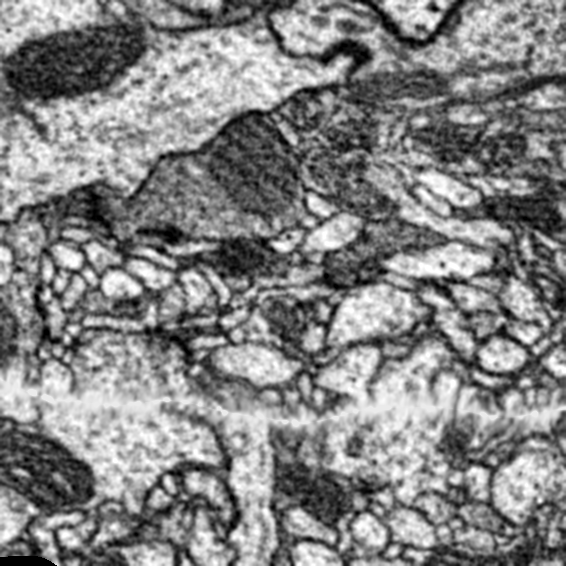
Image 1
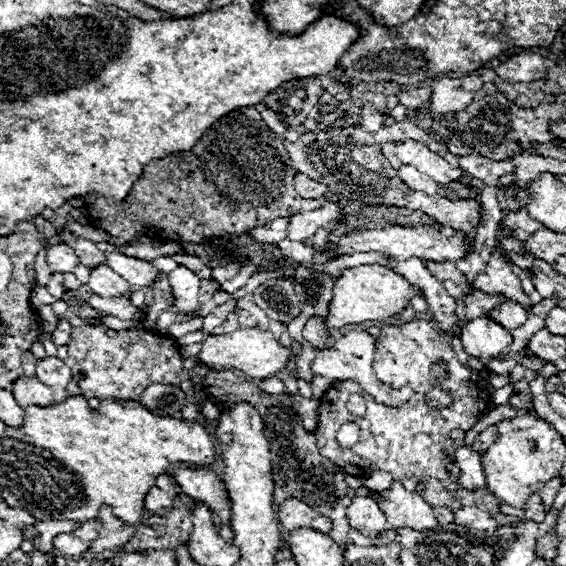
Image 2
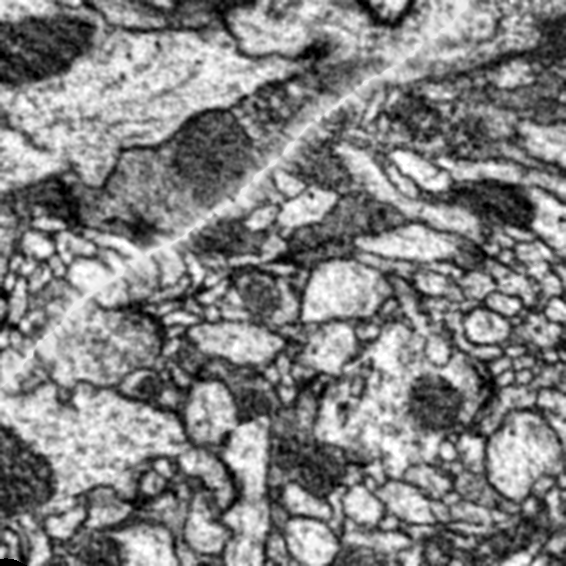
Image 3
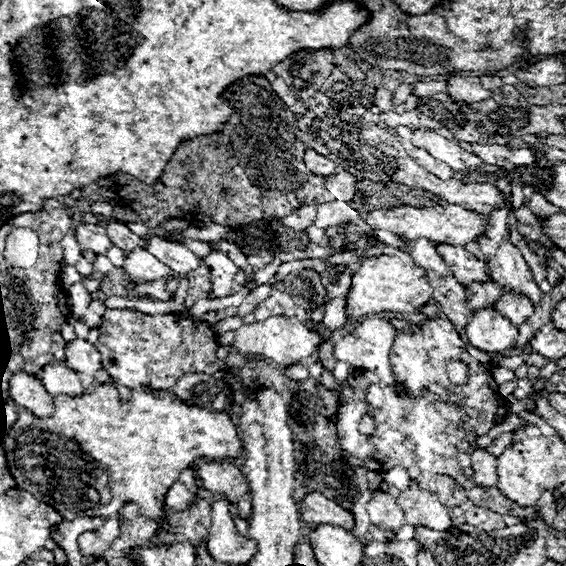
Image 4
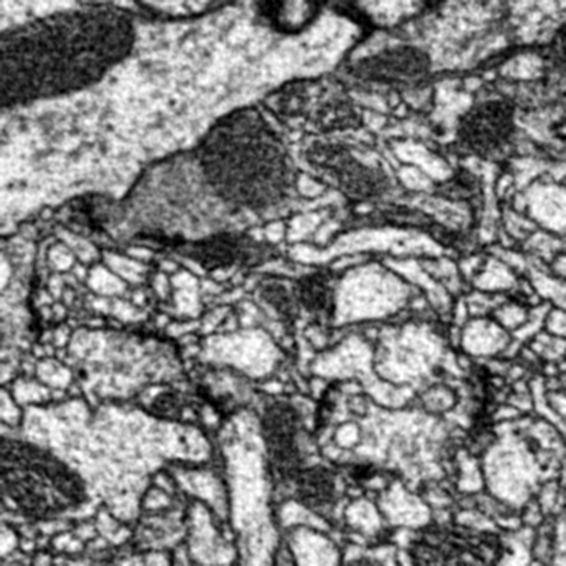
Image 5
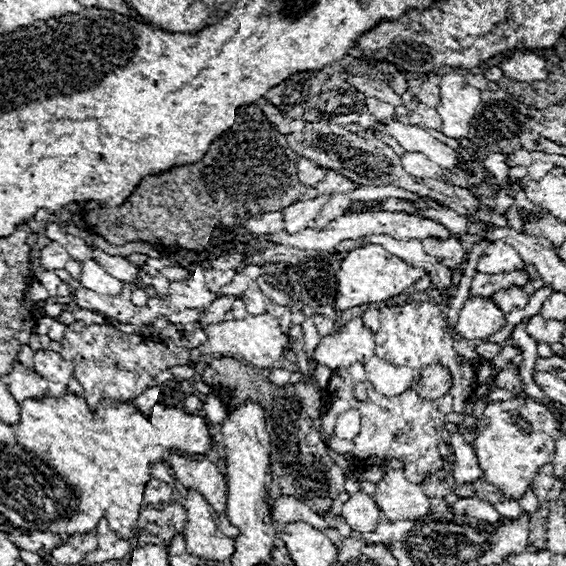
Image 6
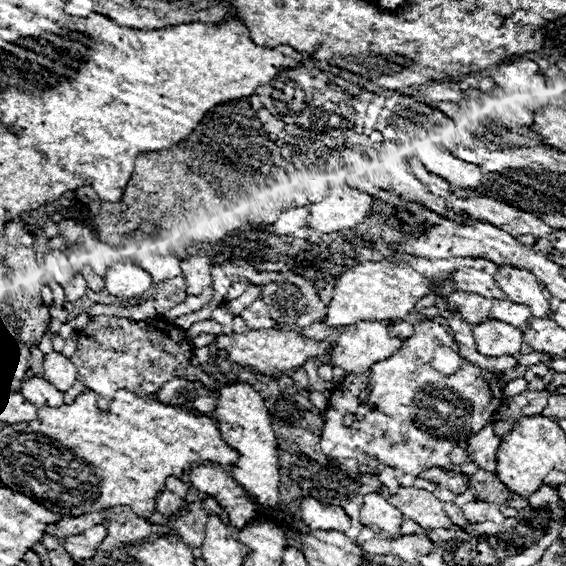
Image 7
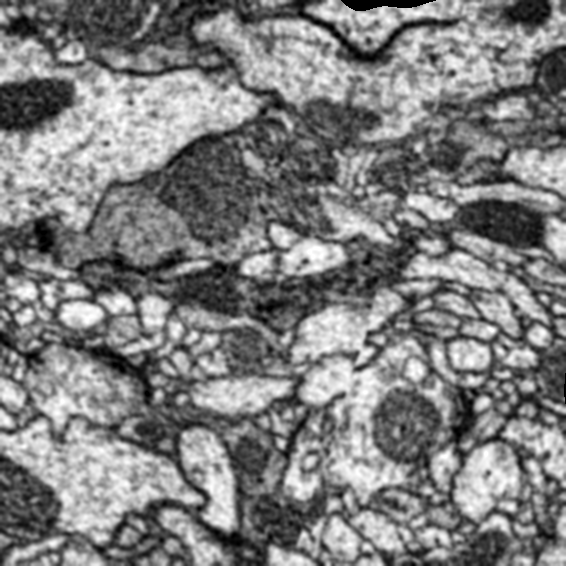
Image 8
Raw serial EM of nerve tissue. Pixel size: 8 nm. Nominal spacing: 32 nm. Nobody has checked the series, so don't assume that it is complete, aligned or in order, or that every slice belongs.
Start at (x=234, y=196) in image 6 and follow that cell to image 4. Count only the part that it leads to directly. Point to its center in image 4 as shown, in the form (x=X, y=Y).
(x=265, y=164)

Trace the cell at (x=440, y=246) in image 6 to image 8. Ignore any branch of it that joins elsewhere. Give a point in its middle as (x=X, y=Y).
(x=448, y=300)

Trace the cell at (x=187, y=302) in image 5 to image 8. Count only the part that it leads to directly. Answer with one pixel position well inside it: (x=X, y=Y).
(x=154, y=308)

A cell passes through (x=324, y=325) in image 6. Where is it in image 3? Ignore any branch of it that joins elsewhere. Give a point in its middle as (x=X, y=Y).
(x=289, y=311)

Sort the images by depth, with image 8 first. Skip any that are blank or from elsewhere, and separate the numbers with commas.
8, 7, 3, 1, 4, 2, 5, 6

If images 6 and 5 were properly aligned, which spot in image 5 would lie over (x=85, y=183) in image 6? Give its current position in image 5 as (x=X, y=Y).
(x=89, y=178)

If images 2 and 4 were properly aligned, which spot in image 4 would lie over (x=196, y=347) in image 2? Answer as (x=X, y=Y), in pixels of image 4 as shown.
(x=229, y=336)

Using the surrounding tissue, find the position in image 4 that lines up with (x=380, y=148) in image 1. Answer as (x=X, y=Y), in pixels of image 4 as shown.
(x=379, y=109)

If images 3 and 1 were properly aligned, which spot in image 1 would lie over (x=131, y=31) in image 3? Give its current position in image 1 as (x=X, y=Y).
(x=175, y=34)

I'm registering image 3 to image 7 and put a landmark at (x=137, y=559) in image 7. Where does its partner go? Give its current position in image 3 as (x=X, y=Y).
(x=117, y=542)

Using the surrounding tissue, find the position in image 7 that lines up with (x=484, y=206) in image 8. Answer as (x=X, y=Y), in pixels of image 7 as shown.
(x=513, y=172)

